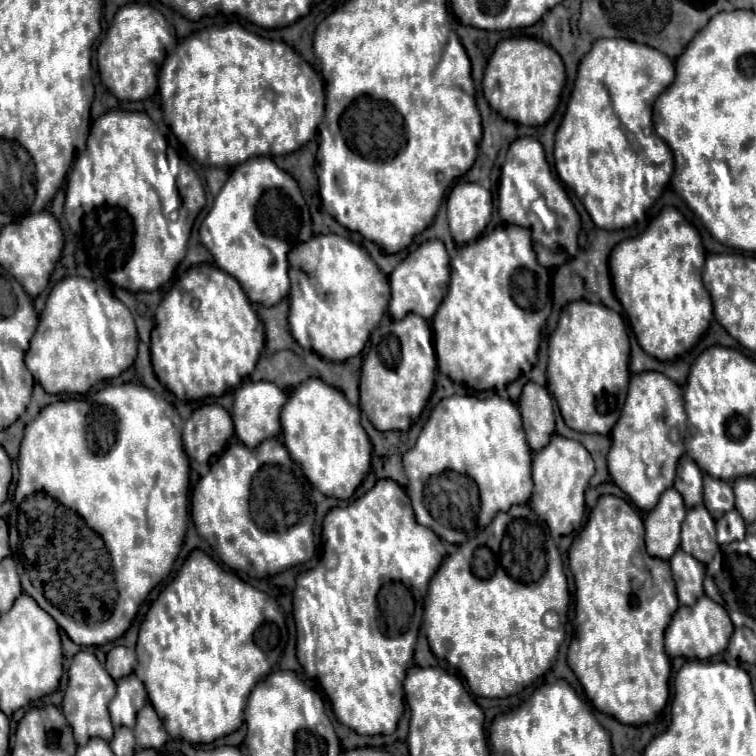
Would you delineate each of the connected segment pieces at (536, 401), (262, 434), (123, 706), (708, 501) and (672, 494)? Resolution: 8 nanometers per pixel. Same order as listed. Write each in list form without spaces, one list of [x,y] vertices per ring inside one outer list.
[[[527,382],[519,398],[519,410],[523,418],[523,430],[527,434],[527,444],[533,452],[547,446],[555,432],[553,402],[545,386]]]
[[[251,380],[243,382],[235,390],[235,404],[233,404],[233,412],[231,412],[237,438],[243,444],[247,444],[249,448],[255,448],[265,438],[277,436],[281,430],[279,412],[281,412],[281,406],[285,404],[285,400],[287,400],[285,392],[279,390],[273,382],[251,382]]]
[[[131,674],[117,682],[117,694],[109,704],[113,726],[135,726],[137,712],[146,704],[147,694],[143,682]]]
[[[709,474],[703,476],[703,496],[705,496],[705,506],[713,520],[719,520],[725,512],[733,510],[735,506],[731,485],[723,480],[715,480]]]
[[[667,488],[659,504],[645,516],[646,550],[661,560],[669,560],[679,548],[679,528],[685,518],[685,504],[675,488]]]

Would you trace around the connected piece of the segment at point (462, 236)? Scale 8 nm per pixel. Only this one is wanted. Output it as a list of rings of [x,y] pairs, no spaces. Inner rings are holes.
[[[477,182],[455,184],[447,198],[447,220],[453,240],[467,244],[479,238],[491,220],[491,210],[491,192],[487,188]]]

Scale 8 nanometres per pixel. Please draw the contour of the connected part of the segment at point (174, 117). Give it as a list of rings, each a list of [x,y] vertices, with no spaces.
[[[229,22],[225,26],[211,26],[211,30],[205,28],[182,40],[176,50],[167,56],[160,68],[159,94],[162,98],[161,107],[165,114],[165,122],[173,130],[173,134],[179,138],[183,147],[187,148],[187,152],[199,164],[209,164],[209,166],[219,166],[219,168],[233,168],[235,164],[241,164],[243,160],[249,160],[251,156],[281,156],[281,154],[291,154],[299,150],[303,144],[307,144],[317,134],[319,122],[323,120],[323,112],[325,112],[324,82],[313,67],[309,66],[309,62],[305,62],[299,56],[299,64],[297,64],[297,52],[289,44],[261,38],[259,34],[253,34],[247,28],[243,28],[239,22]]]

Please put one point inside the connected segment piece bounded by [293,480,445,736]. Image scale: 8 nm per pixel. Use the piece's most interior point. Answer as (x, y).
(376, 539)

